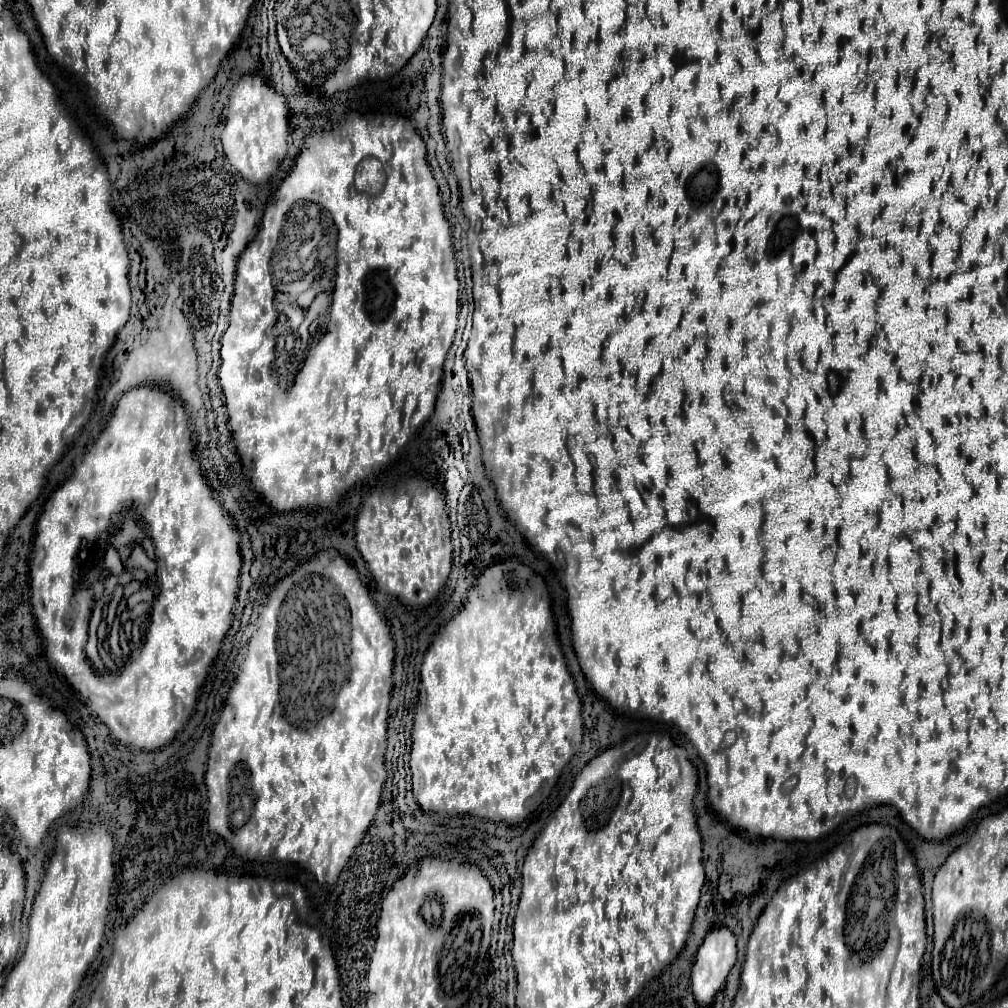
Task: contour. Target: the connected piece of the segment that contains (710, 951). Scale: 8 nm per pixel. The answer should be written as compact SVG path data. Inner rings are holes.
M713 929L699 947L691 971L691 991L699 1007L713 1005L735 959L735 935L729 929Z

